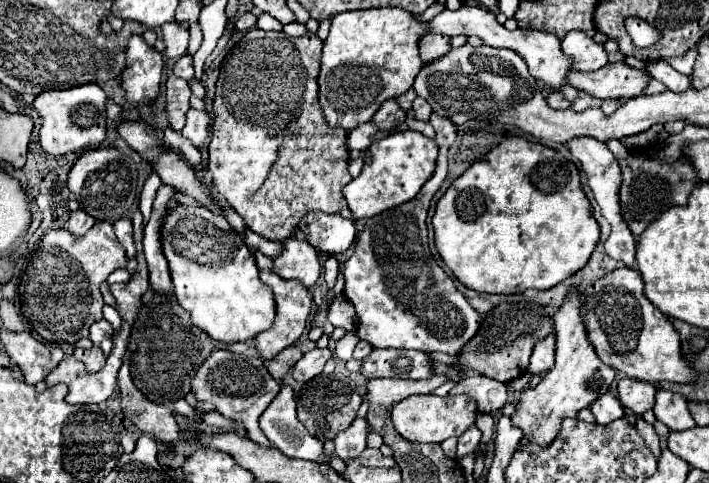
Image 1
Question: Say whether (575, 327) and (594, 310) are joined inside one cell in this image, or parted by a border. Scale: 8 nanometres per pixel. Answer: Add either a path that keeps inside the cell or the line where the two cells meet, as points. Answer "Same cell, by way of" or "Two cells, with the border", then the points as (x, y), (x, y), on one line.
Two cells, with the border (582, 288), (582, 313), (584, 314), (589, 340), (591, 340), (591, 344), (593, 344), (593, 348), (601, 357), (601, 360), (616, 371)

